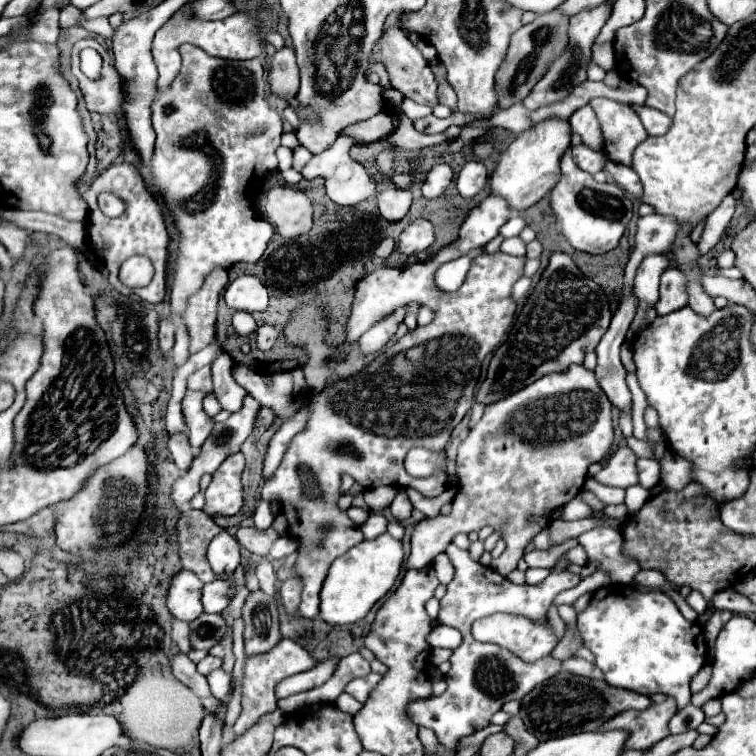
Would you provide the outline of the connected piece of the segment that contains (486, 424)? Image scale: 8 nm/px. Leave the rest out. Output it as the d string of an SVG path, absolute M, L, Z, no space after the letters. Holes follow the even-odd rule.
M572 364L562 374L546 374L534 384L518 390L514 396L500 400L498 404L486 406L482 420L470 430L468 438L458 448L456 472L458 472L458 494L452 502L452 512L444 518L424 518L416 524L412 534L412 552L408 556L408 568L426 568L432 560L446 550L450 540L464 532L480 530L492 526L502 530L506 550L500 560L494 560L490 568L498 574L508 576L516 570L518 560L524 556L526 544L546 528L546 522L540 520L546 512L560 508L560 504L570 502L582 488L586 480L588 466L600 462L614 442L614 424L612 424L612 404L602 392L596 376L582 364ZM530 516L536 516L536 522L528 522Z

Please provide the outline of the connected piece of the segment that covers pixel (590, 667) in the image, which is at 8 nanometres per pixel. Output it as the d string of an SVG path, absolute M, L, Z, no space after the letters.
M576 656L564 660L564 662L562 662L562 668L564 668L566 672L570 672L570 674L586 676L586 678L602 678L602 676L604 676L602 670L600 670L596 664L586 662L586 660L582 660L582 658L576 658Z

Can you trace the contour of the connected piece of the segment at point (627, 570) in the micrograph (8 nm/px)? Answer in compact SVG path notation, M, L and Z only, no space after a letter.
M608 526L592 528L580 534L576 540L586 550L590 560L596 560L600 570L606 570L614 584L630 584L638 574L638 564L622 554L622 532Z

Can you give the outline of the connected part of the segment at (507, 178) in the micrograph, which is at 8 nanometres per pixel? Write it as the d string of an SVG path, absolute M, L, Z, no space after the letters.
M558 116L546 118L536 126L520 132L516 140L500 156L500 162L490 180L492 194L506 198L512 210L526 210L534 206L558 184L560 160L564 152L570 148L570 136L572 136L570 122Z

